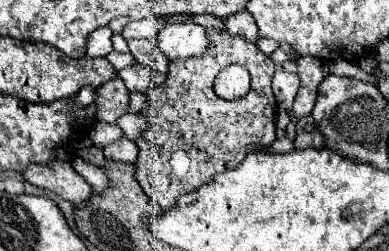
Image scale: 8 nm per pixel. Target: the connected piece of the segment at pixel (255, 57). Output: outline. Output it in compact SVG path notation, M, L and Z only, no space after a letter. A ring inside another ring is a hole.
M209 28L207 34L211 36L211 52L207 56L195 56L185 60L171 60L167 80L159 86L153 86L145 92L147 104L141 112L147 120L147 130L137 136L139 158L135 166L135 178L139 180L143 192L149 200L167 210L175 206L175 200L183 192L193 192L199 184L205 184L211 176L235 168L251 150L265 150L275 142L275 112L277 100L271 90L271 80L275 74L275 66L269 56L265 56L257 44L247 42L243 38L233 38L227 32L219 32ZM219 60L235 60L237 64L245 66L251 74L251 90L237 100L223 100L215 94L213 82L219 74Z

